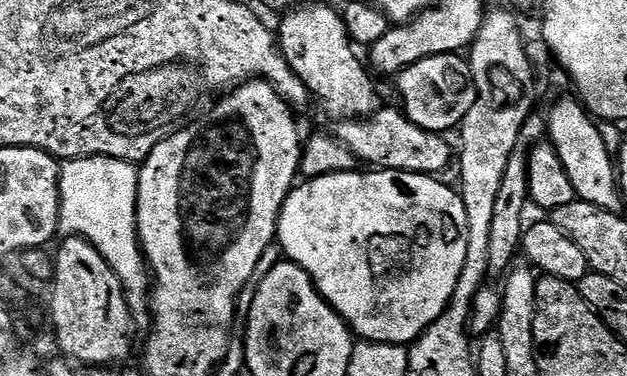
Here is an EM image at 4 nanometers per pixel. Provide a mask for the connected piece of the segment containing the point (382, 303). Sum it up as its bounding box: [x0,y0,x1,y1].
[275,171,467,346]

